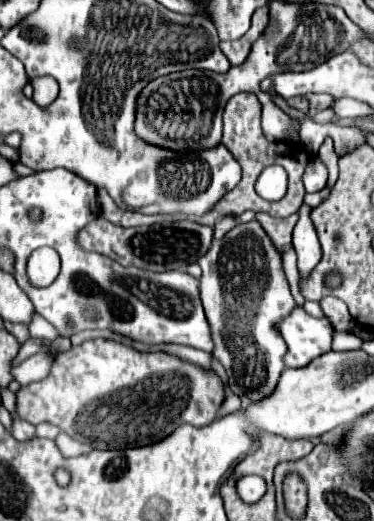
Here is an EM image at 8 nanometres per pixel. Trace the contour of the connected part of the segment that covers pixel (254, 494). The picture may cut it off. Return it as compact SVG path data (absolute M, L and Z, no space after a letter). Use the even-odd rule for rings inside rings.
M246 475L236 483L236 491L244 503L256 503L266 493L266 483L260 475Z

